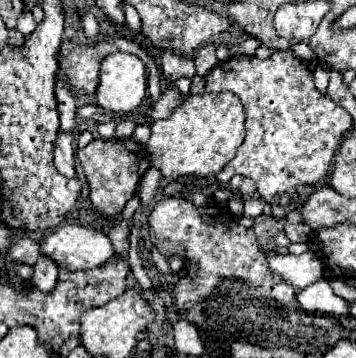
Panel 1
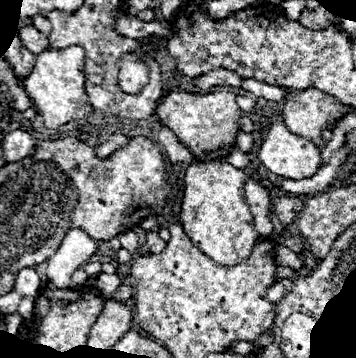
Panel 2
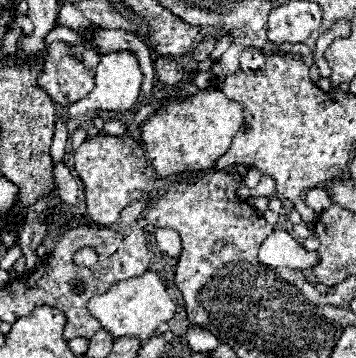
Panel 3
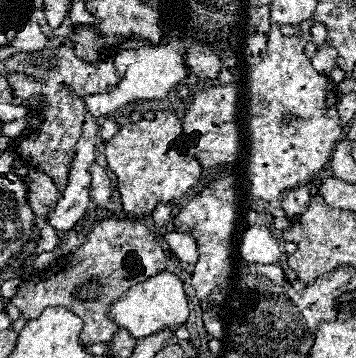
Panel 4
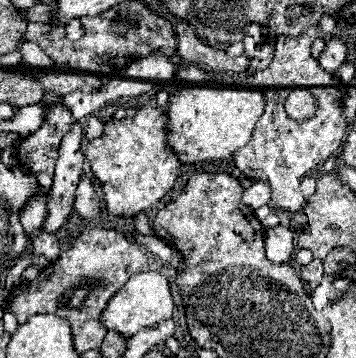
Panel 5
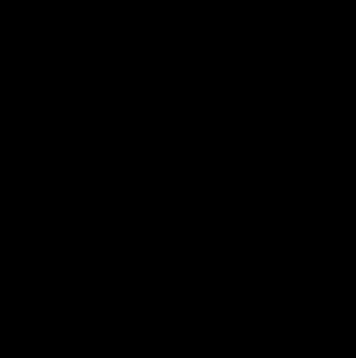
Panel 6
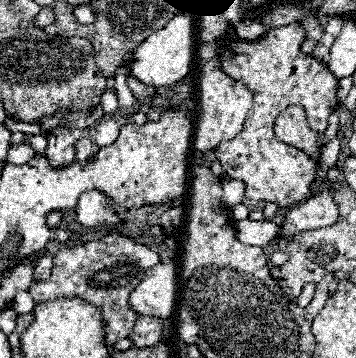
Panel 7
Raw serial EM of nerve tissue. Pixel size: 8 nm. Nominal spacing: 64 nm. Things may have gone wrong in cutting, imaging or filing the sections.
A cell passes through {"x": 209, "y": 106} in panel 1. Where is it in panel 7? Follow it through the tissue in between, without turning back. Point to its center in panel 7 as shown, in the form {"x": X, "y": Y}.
{"x": 212, "y": 109}

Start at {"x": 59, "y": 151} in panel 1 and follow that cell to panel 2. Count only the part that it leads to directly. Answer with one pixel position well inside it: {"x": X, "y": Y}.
{"x": 226, "y": 77}

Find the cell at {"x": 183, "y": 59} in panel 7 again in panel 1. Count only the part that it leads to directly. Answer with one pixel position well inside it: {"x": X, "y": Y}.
{"x": 123, "y": 77}

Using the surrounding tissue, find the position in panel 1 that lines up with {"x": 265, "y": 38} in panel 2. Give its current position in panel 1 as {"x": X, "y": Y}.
{"x": 19, "y": 133}

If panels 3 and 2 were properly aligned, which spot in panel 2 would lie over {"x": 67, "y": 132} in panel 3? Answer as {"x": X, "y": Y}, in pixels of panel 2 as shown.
{"x": 257, "y": 95}

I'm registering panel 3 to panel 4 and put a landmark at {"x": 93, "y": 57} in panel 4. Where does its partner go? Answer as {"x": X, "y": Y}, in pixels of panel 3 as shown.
{"x": 79, "y": 57}

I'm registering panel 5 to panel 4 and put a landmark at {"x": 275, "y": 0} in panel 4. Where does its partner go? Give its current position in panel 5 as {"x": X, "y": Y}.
{"x": 283, "y": 6}

